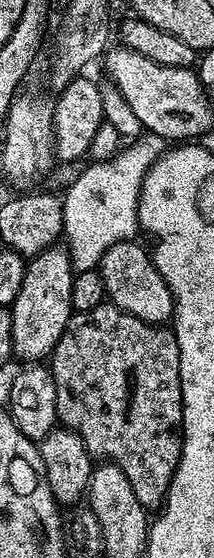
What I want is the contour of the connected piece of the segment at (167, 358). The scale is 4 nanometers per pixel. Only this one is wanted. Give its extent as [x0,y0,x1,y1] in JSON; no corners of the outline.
[49,304,183,508]

